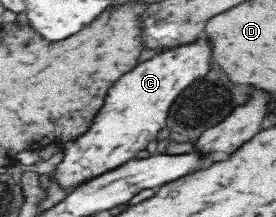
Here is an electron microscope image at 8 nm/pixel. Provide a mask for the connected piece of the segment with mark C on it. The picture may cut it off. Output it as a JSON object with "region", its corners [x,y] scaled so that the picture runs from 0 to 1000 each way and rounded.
{"region":[[[746,175],[707,198],[634,217],[569,244],[547,272],[489,304],[453,355],[438,355],[380,438],[380,475],[344,530],[330,585],[225,659],[228,733],[178,797],[203,857],[246,894],[286,853],[388,797],[496,724],[504,696],[569,631],[605,571],[612,493],[678,396],[736,355],[761,313],[761,217]]]}

